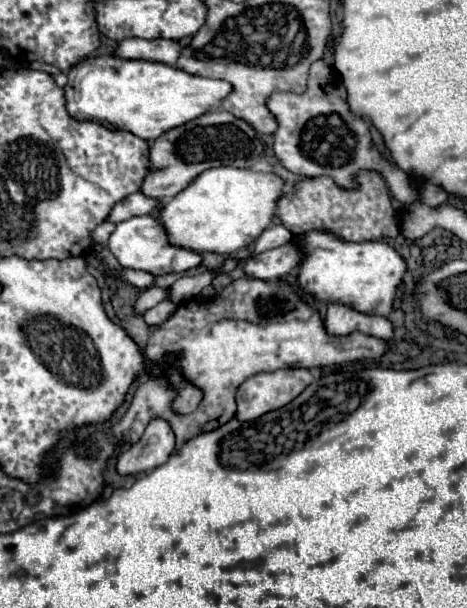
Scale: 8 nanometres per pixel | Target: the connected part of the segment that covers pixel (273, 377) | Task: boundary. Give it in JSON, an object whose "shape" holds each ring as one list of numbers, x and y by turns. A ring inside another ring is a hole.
{"shape":[[286,368,286,370,276,370,276,372,260,372,248,380,244,380,238,390,236,390,236,404,238,404,238,412,236,418,240,422,248,422,248,420,256,420,262,414,282,408,288,402,292,402,306,386,310,386,314,380,314,376,310,374,310,370,306,368]]}

